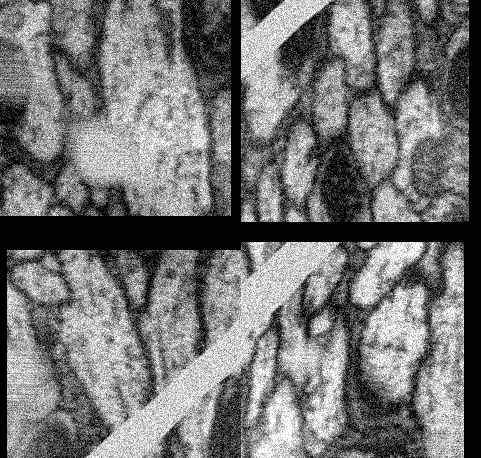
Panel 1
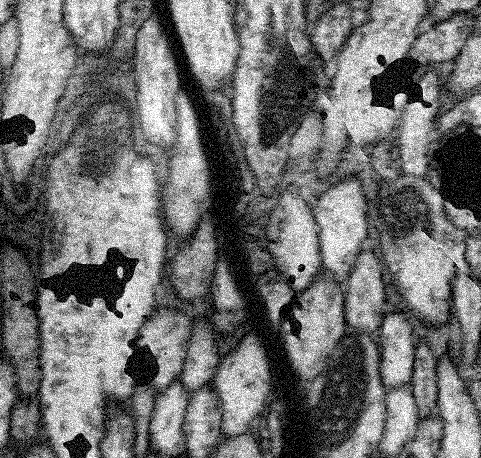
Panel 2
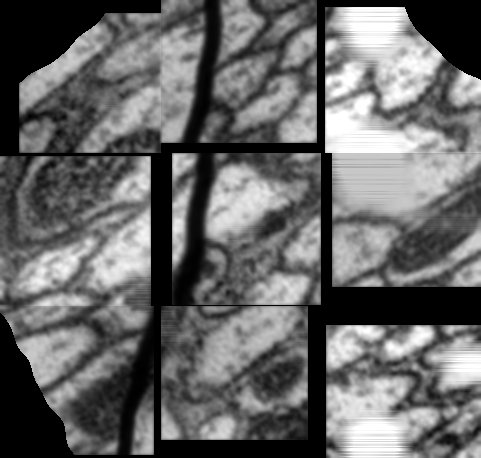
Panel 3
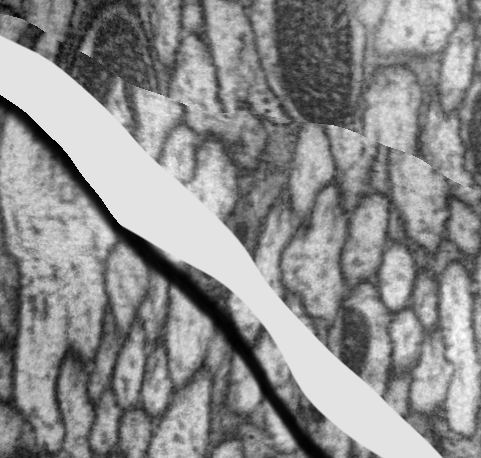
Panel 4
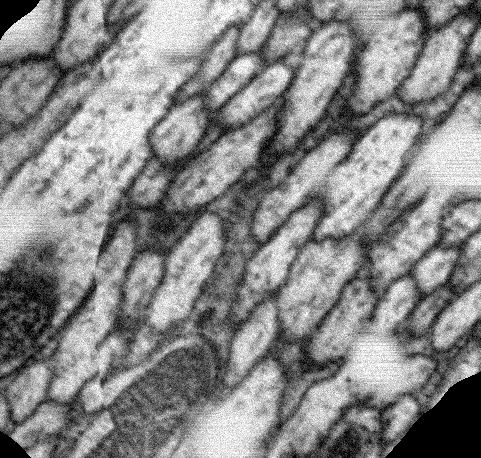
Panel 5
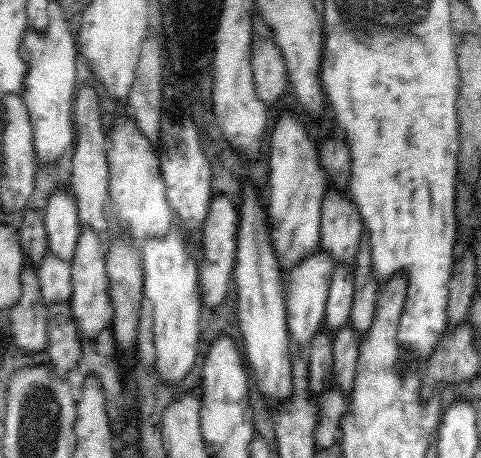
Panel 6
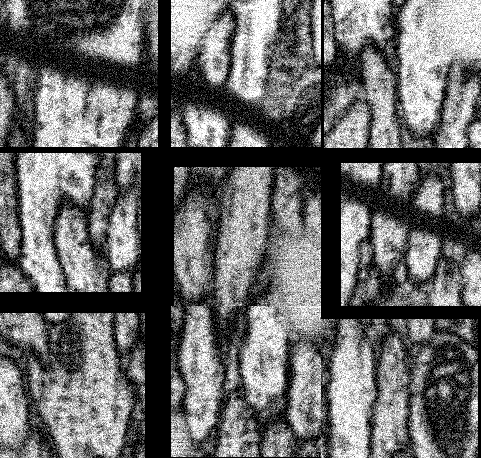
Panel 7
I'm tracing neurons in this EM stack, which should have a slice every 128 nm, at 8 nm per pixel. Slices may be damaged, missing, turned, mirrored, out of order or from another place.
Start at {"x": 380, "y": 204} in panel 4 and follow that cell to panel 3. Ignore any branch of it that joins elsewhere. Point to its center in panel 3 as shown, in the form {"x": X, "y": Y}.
{"x": 352, "y": 338}

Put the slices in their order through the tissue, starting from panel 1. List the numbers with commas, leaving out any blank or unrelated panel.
1, 2, 3, 4, 5, 6, 7

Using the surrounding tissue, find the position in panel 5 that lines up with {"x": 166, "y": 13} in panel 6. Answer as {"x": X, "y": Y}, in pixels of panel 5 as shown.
{"x": 161, "y": 431}

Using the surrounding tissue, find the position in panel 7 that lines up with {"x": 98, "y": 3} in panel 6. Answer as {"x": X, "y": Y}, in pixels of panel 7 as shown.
{"x": 377, "y": 16}

